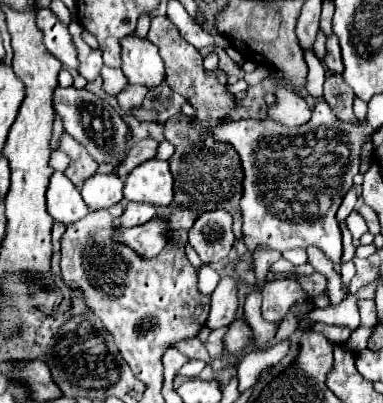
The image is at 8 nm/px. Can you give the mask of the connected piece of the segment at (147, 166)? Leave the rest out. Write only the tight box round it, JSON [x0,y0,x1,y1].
[124,158,172,208]

